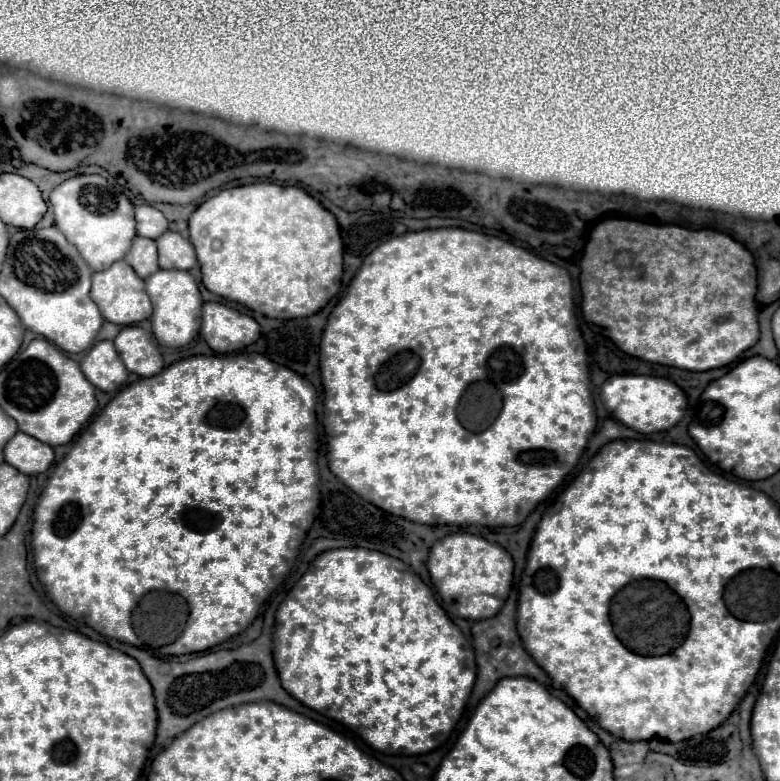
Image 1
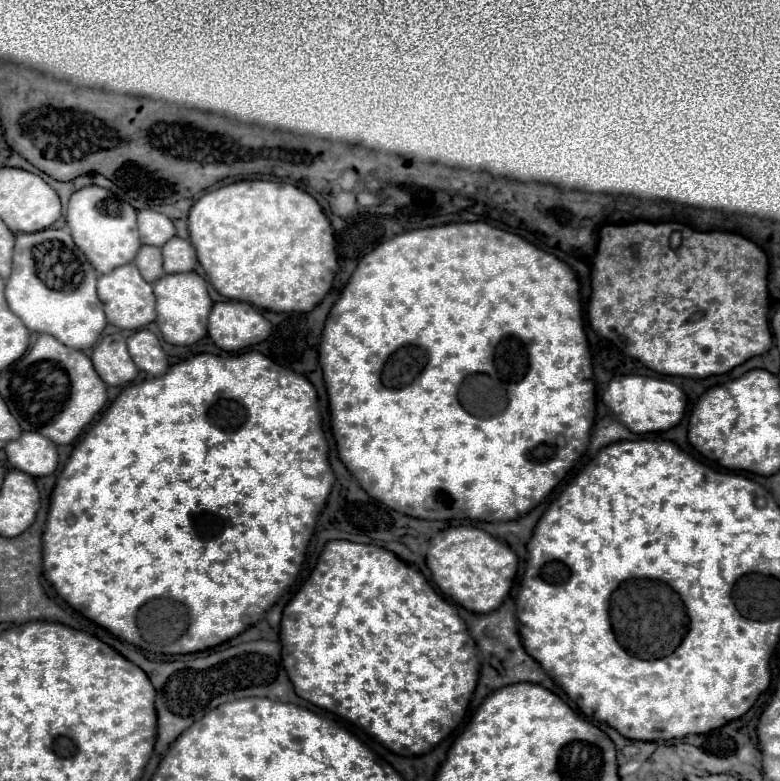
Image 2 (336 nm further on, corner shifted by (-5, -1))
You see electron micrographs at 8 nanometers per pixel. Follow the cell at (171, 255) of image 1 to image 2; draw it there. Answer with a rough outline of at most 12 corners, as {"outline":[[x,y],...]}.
{"outline":[[188,239],[164,247],[164,271],[194,271],[196,251]]}

